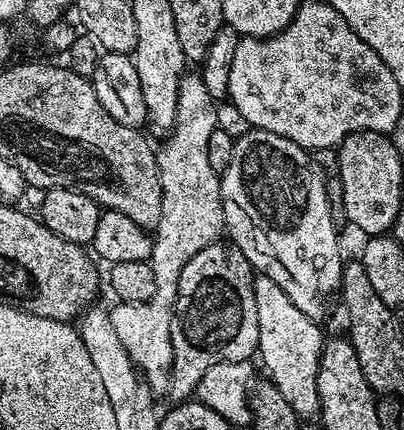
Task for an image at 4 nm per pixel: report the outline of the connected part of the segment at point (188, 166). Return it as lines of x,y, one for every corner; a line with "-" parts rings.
184,72
179,80
179,94
177,95
177,115
175,126
166,134
163,146
158,146
157,160
159,163
159,182
163,188
161,195
161,215
153,230
153,251
151,252
151,266
155,276
155,290
147,301
116,304
116,309
110,310
113,331
117,331
117,339
121,339
121,347
135,364
152,394
167,393
167,384
171,378
173,367
173,343
171,342
171,324
175,314
175,300
177,299
177,283
181,279
181,271
197,251
216,244
224,232
223,204
219,190
220,174
209,167
209,135
213,135
217,123
217,102
205,91
205,83
198,72

